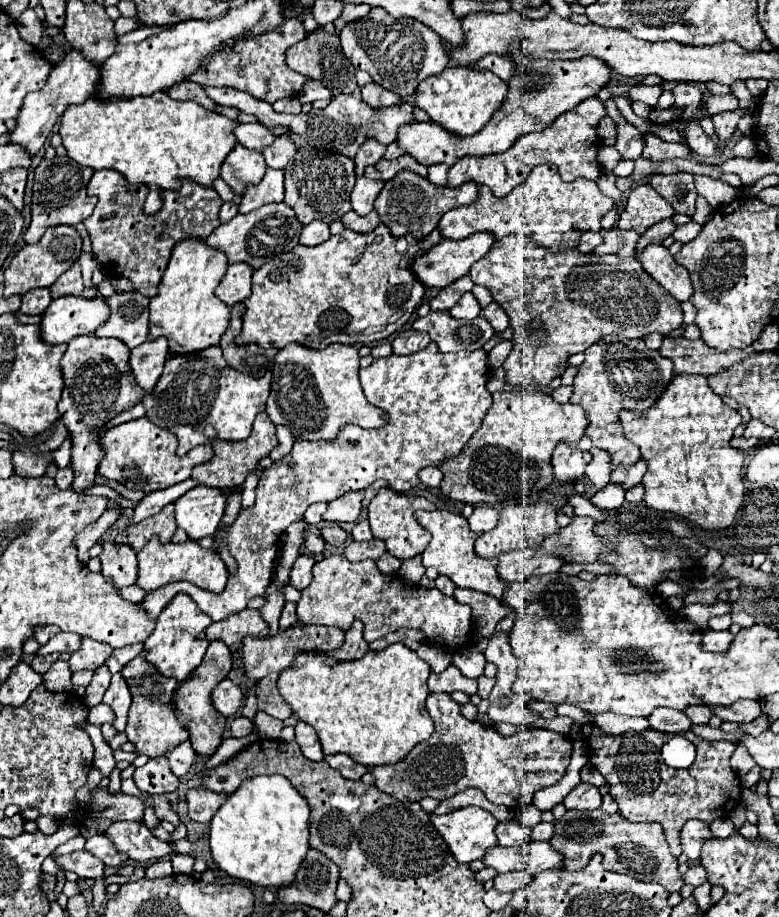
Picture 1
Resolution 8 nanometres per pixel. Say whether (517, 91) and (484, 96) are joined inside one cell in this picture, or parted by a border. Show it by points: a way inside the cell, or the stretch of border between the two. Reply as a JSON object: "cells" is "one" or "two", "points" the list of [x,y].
{"cells":"two","points":[[438,125],[455,136],[460,137],[469,137],[479,133],[491,119],[493,112],[500,108],[501,100],[505,99],[507,95],[507,81]]}

